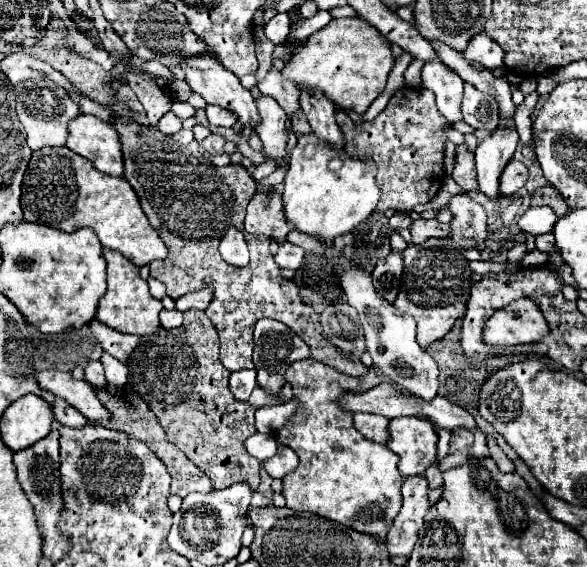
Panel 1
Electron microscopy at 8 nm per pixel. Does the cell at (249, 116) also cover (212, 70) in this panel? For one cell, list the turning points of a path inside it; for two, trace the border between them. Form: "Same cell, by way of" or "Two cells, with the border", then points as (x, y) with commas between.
Same cell, by way of (246, 115)

